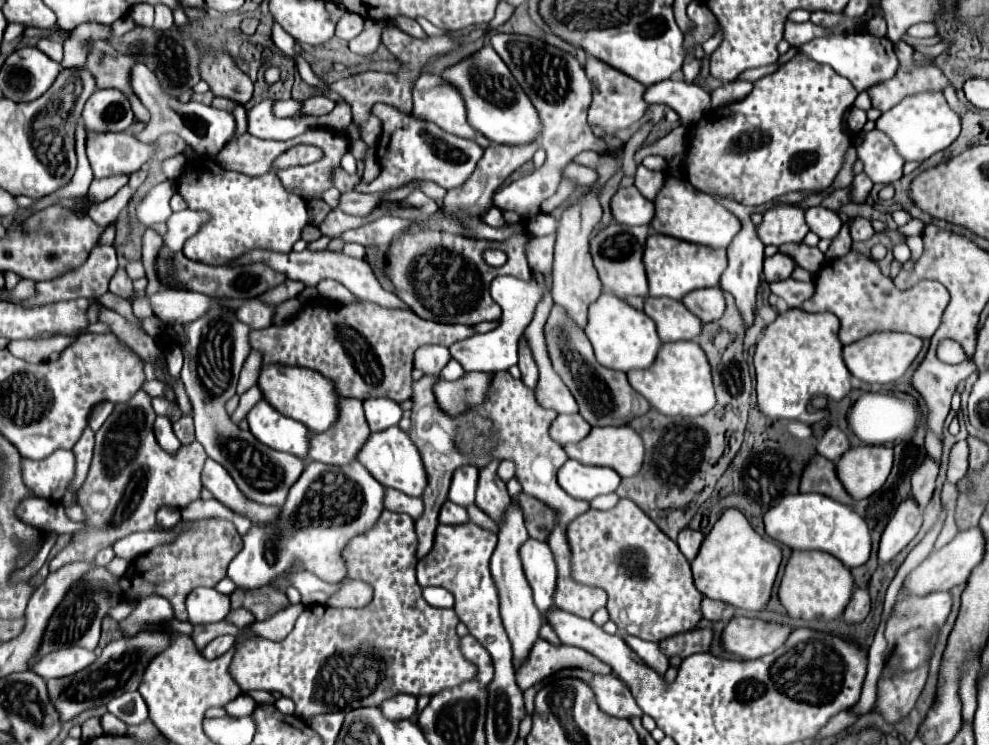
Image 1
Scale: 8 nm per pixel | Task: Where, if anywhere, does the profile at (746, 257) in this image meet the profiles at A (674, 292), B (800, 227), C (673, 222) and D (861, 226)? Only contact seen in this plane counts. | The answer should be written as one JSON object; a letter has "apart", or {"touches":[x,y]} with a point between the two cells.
{"A":{"touches":[725,268]},"B":{"touches":[759,236]},"C":{"touches":[734,214]},"D":"apart"}

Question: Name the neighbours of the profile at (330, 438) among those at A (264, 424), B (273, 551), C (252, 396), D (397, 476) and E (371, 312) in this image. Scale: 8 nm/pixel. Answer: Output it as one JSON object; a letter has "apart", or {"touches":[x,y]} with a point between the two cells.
{"A":{"touches":[309,445]},"B":{"touches":[330,464]},"C":"apart","D":{"touches":[363,446]},"E":{"touches":[351,396]}}

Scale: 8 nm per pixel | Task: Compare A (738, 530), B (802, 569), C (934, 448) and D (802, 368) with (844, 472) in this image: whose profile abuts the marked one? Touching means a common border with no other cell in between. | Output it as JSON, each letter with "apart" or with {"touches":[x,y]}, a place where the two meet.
{"A":"apart","B":"apart","C":"apart","D":"apart"}

